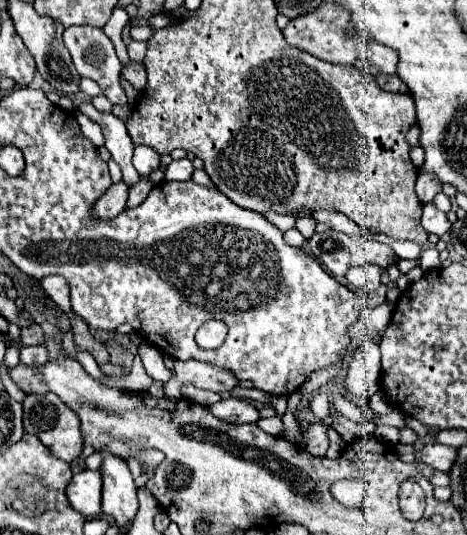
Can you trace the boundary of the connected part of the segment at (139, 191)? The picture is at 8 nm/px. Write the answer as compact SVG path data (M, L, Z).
M142 179L138 185L130 187L130 191L128 191L128 205L126 205L126 209L140 205L140 203L146 199L146 195L150 193L150 189L152 189L152 183L150 183L148 179Z

